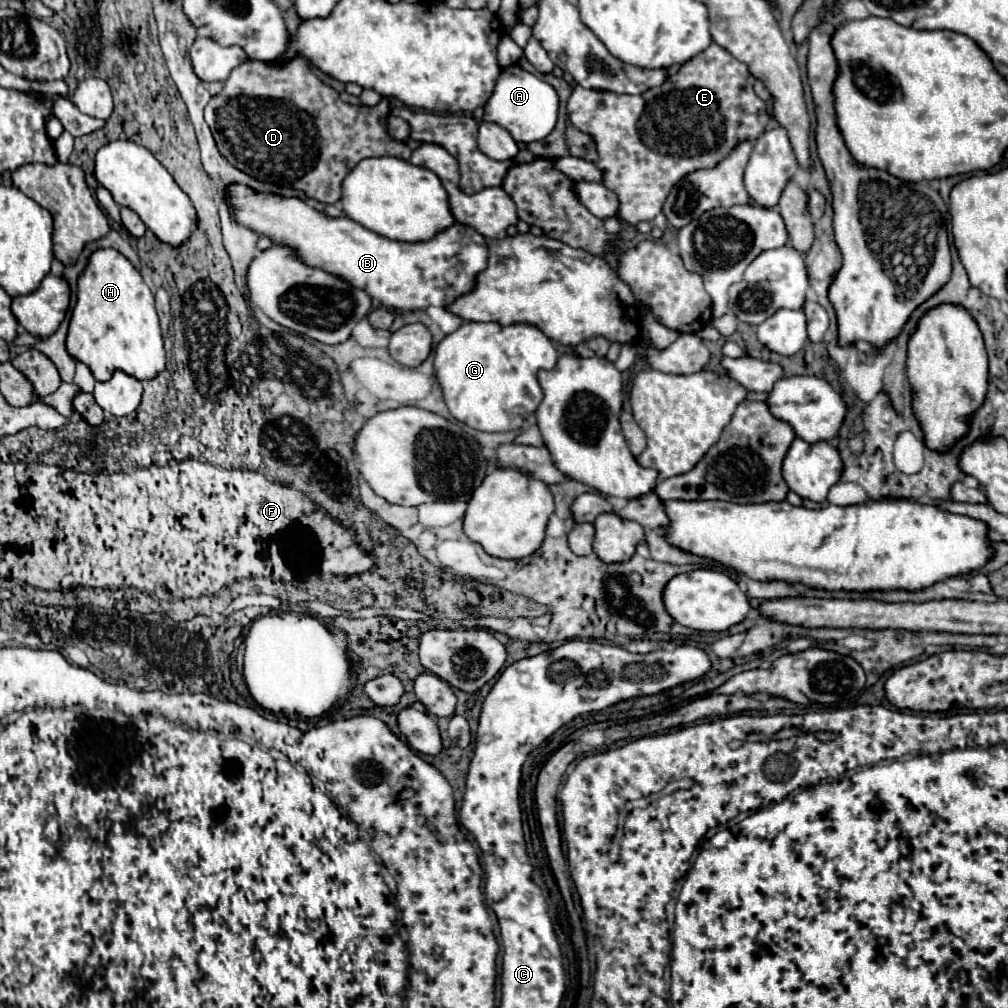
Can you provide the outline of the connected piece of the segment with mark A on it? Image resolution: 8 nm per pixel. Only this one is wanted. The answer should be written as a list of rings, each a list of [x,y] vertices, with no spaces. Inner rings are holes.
[[[511,65],[501,71],[493,95],[485,103],[483,121],[503,125],[503,129],[507,129],[515,141],[533,143],[545,139],[553,131],[557,123],[557,113],[559,113],[559,95],[555,87],[541,81],[533,73],[523,71],[519,65]]]

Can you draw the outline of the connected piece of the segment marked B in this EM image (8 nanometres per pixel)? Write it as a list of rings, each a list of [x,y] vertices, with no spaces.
[[[231,185],[229,187],[229,199],[231,199],[231,205],[235,209],[235,219],[241,225],[245,225],[245,227],[249,227],[261,235],[267,235],[277,245],[293,247],[297,251],[297,255],[307,265],[325,269],[325,271],[341,277],[343,281],[351,283],[353,287],[367,291],[373,299],[381,301],[385,307],[391,307],[391,309],[415,311],[415,309],[425,309],[429,305],[445,307],[451,301],[455,301],[459,295],[467,293],[473,287],[477,273],[487,267],[485,237],[479,235],[475,229],[461,225],[461,223],[455,223],[453,227],[437,233],[431,241],[401,243],[401,241],[391,241],[383,235],[377,235],[377,233],[365,229],[363,225],[359,225],[347,217],[333,219],[325,213],[317,213],[315,209],[307,207],[305,201],[299,201],[295,197],[283,199],[277,195],[261,195],[261,193],[255,193],[243,185]]]

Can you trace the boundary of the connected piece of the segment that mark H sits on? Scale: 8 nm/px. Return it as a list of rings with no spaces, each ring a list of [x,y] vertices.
[[[115,249],[95,251],[85,273],[79,277],[67,351],[85,363],[97,381],[109,381],[115,371],[123,371],[139,381],[151,381],[165,371],[165,343],[153,293],[141,273]]]

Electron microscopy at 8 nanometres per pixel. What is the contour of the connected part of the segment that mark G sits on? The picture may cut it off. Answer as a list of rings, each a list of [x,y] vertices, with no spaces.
[[[465,321],[435,351],[435,373],[449,413],[471,429],[491,433],[521,429],[525,415],[535,413],[543,399],[537,381],[539,369],[553,369],[555,363],[557,349],[553,341],[527,323],[499,325],[493,321]]]

